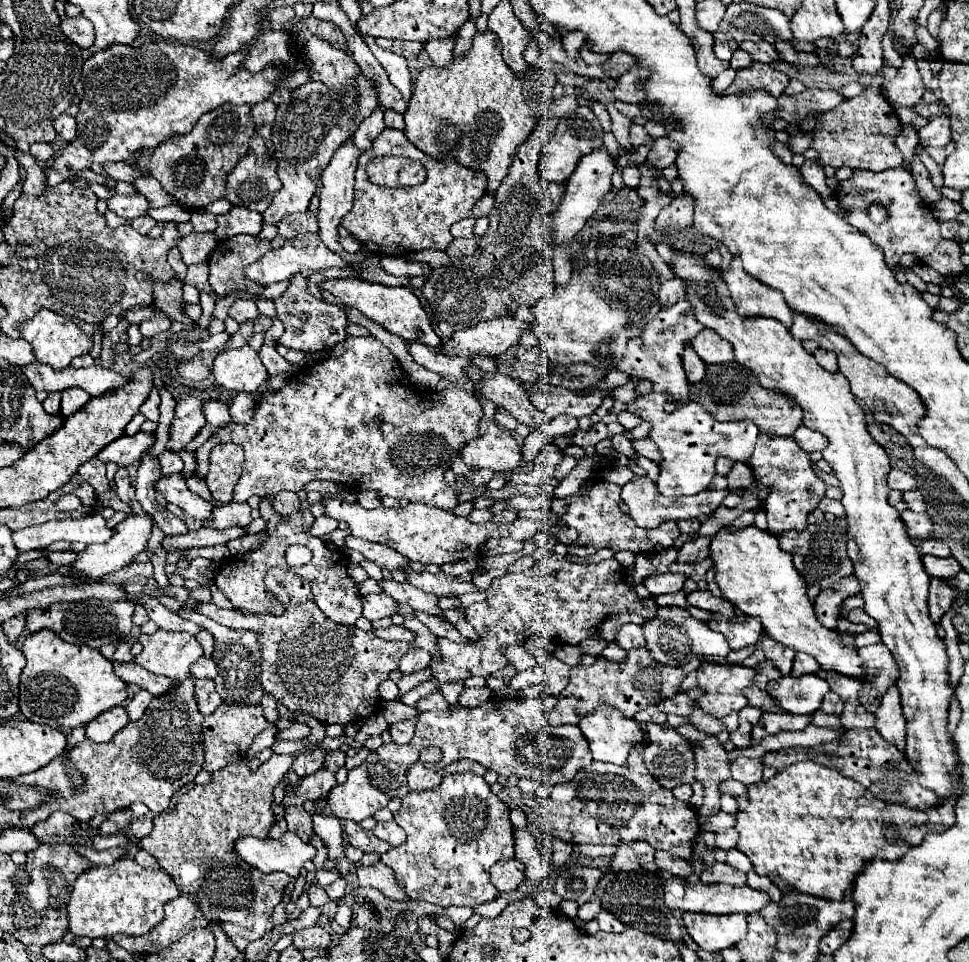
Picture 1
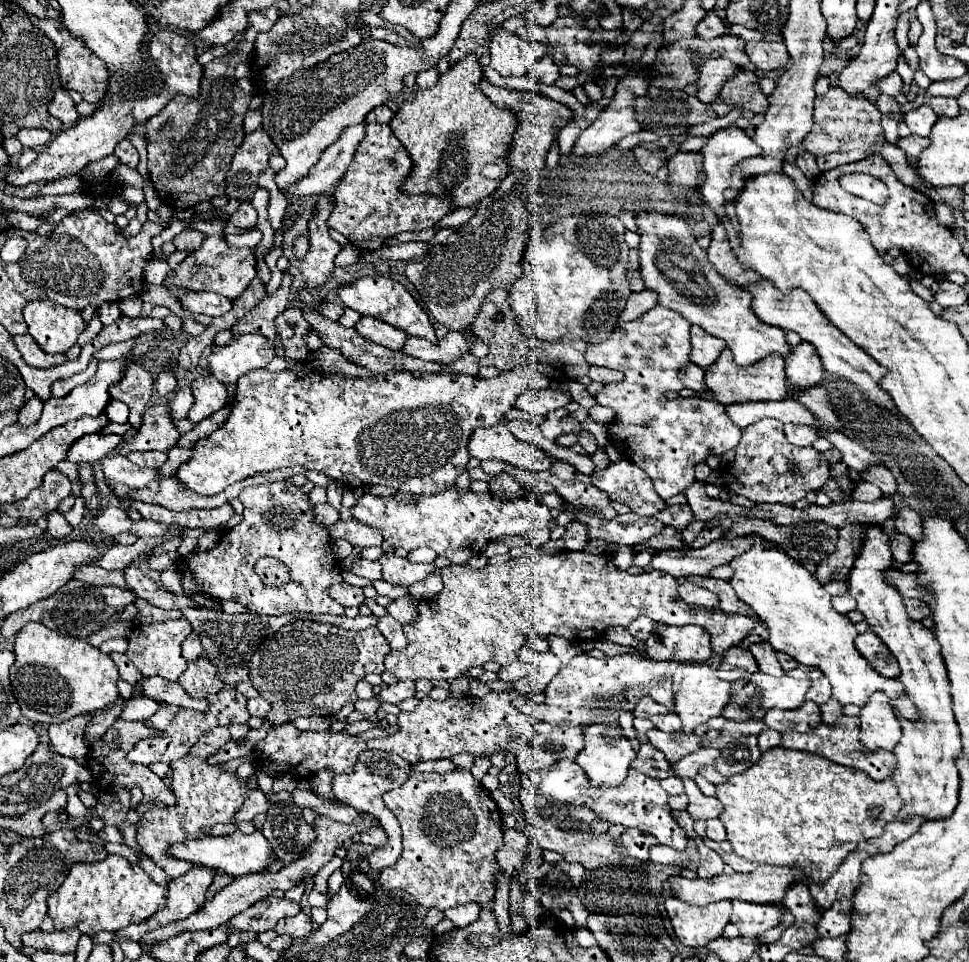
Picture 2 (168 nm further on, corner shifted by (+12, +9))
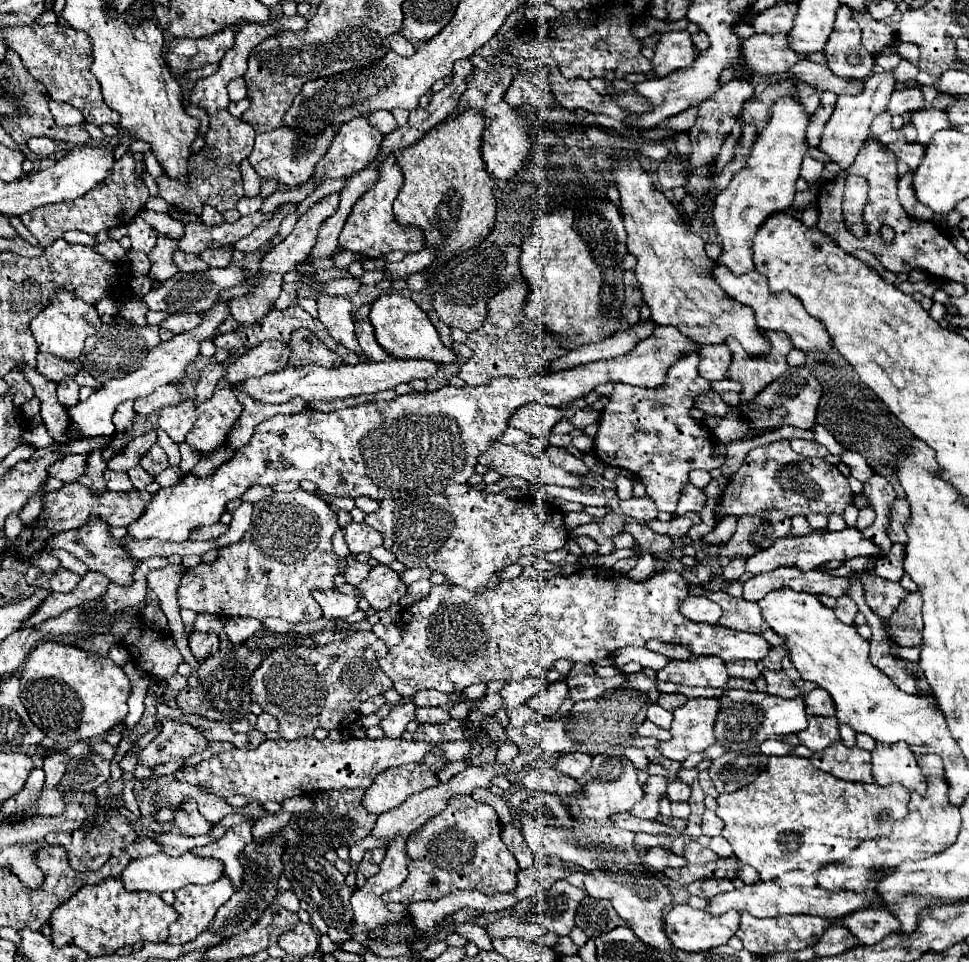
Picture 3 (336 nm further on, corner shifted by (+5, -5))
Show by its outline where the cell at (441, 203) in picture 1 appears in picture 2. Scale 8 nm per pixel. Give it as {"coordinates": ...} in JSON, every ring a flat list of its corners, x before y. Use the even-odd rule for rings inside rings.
{"coordinates":[[365,125,365,139,357,147,351,165,337,185,337,203,327,219,327,227,343,233,347,241,361,251,377,251,385,239,403,231,433,227,439,219,451,213,449,201,429,197,427,193,413,197,401,193,401,181,409,177,409,169,413,169,413,161,409,161,409,153,401,149,401,141,393,137,389,125]]}

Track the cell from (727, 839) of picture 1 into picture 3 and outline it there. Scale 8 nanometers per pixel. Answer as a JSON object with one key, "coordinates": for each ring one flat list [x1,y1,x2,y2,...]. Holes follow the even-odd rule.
{"coordinates":[[712,837,708,849,714,851,718,857,732,857,732,847,724,837]]}

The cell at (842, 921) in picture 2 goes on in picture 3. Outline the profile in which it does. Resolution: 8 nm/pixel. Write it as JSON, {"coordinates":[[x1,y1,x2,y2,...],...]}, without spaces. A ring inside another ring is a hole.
{"coordinates":[[876,907,856,911,856,915,848,915,844,923,850,929,850,933,856,935,864,945,876,945,886,935,900,933,900,921,892,917,890,911]]}

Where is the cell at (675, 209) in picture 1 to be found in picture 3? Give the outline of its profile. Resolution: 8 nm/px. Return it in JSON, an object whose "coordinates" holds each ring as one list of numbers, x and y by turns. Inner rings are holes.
{"coordinates":[[728,81,720,87,720,91,716,91,716,95,712,95,712,99,706,99,700,103,698,107,698,119,694,123,694,127,690,129,690,141,692,141,692,155,690,155,690,171,694,171,700,165,710,165,716,157,718,151,724,143,724,139,728,137,736,117,740,115,740,109,744,105,744,101,748,101,754,95,754,85,748,81]]}

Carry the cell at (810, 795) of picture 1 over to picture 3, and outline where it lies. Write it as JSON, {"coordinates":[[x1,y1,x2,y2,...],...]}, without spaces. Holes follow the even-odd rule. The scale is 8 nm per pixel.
{"coordinates":[[772,755,768,759,768,767,756,777,756,781,734,793,724,793,718,797,716,815,724,821,722,837,732,845,734,855,742,863,752,865,760,877,770,879,792,869,812,873,822,865,846,859,864,840,887,837,896,821,893,814,902,812,897,814,904,817,909,799,909,790,899,784,880,786,876,783,842,781,830,773,816,769,812,761,804,757]]}

